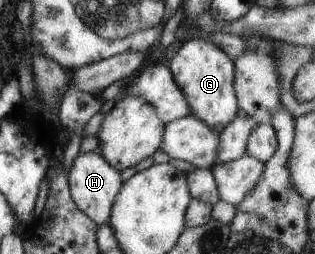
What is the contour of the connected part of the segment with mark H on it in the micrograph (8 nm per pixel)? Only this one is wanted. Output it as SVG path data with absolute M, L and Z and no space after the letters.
M91 148L89 151L82 151L76 155L67 178L70 184L71 198L78 209L98 225L108 225L112 205L114 205L116 195L123 185L121 171L114 169L112 165L108 165L108 161L102 157L102 154Z

